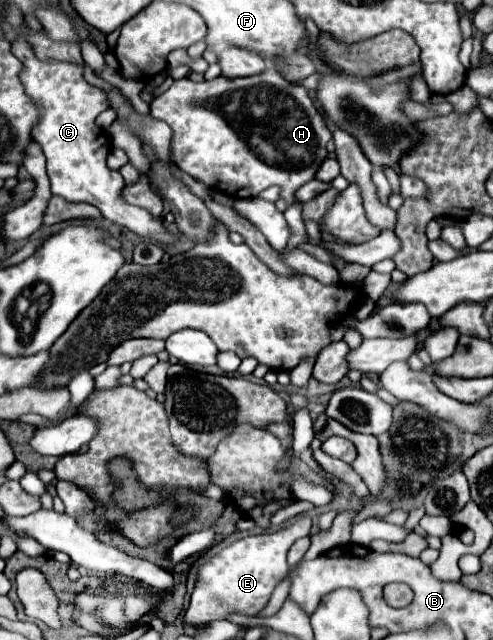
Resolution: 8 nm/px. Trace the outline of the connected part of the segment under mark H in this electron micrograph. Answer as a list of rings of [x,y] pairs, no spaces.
[[[274,67],[262,75],[228,79],[216,77],[212,81],[192,81],[188,77],[178,79],[150,103],[150,115],[164,121],[172,129],[172,161],[190,177],[206,183],[214,191],[222,191],[228,197],[254,197],[266,187],[280,187],[280,197],[286,205],[296,205],[296,191],[316,177],[322,161],[326,159],[326,145],[332,139],[330,127],[324,115],[316,109],[308,91],[300,85],[286,81]]]

